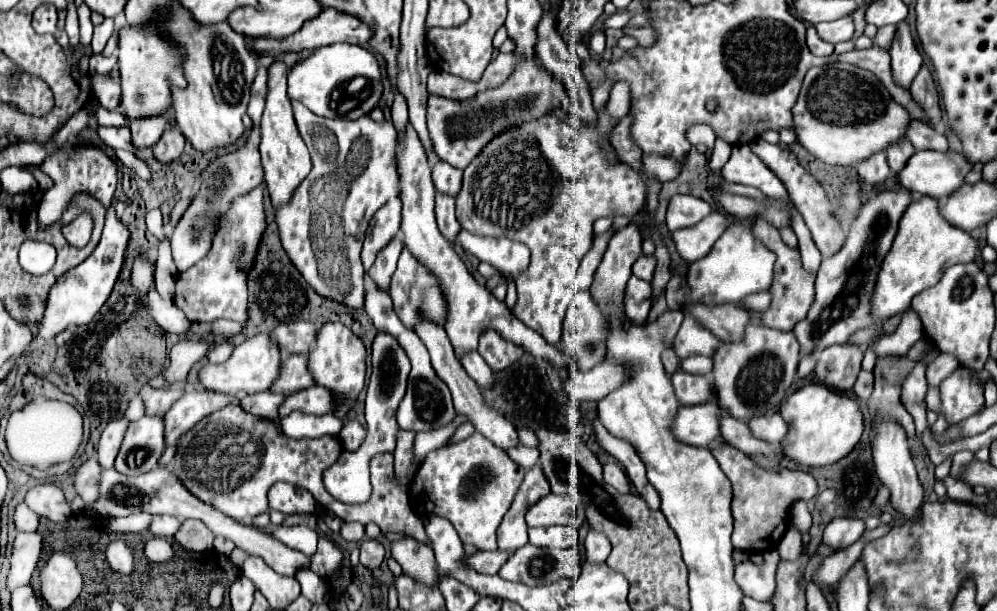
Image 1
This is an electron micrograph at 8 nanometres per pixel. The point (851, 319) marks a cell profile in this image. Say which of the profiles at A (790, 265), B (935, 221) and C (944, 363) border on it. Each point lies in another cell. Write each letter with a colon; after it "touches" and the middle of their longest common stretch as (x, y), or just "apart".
A: touches (811, 305)
B: touches (885, 258)
C: apart

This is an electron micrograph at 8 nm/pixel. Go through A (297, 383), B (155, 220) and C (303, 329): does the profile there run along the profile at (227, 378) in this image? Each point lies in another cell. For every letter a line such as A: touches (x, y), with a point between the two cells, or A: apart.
A: touches (278, 374)
B: apart
C: touches (276, 343)

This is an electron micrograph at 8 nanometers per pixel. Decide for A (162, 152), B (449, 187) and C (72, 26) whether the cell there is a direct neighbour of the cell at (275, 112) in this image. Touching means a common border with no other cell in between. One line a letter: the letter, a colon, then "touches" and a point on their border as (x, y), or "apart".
A: apart
B: apart
C: apart

